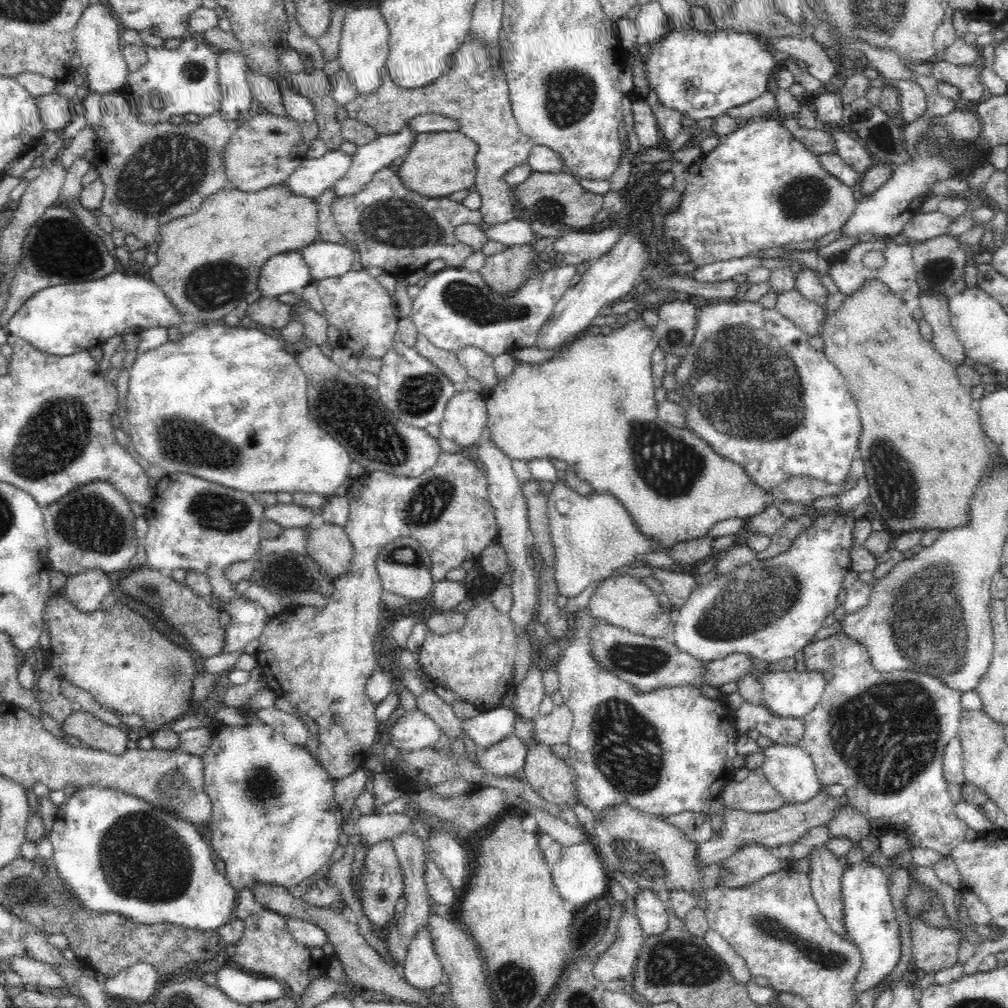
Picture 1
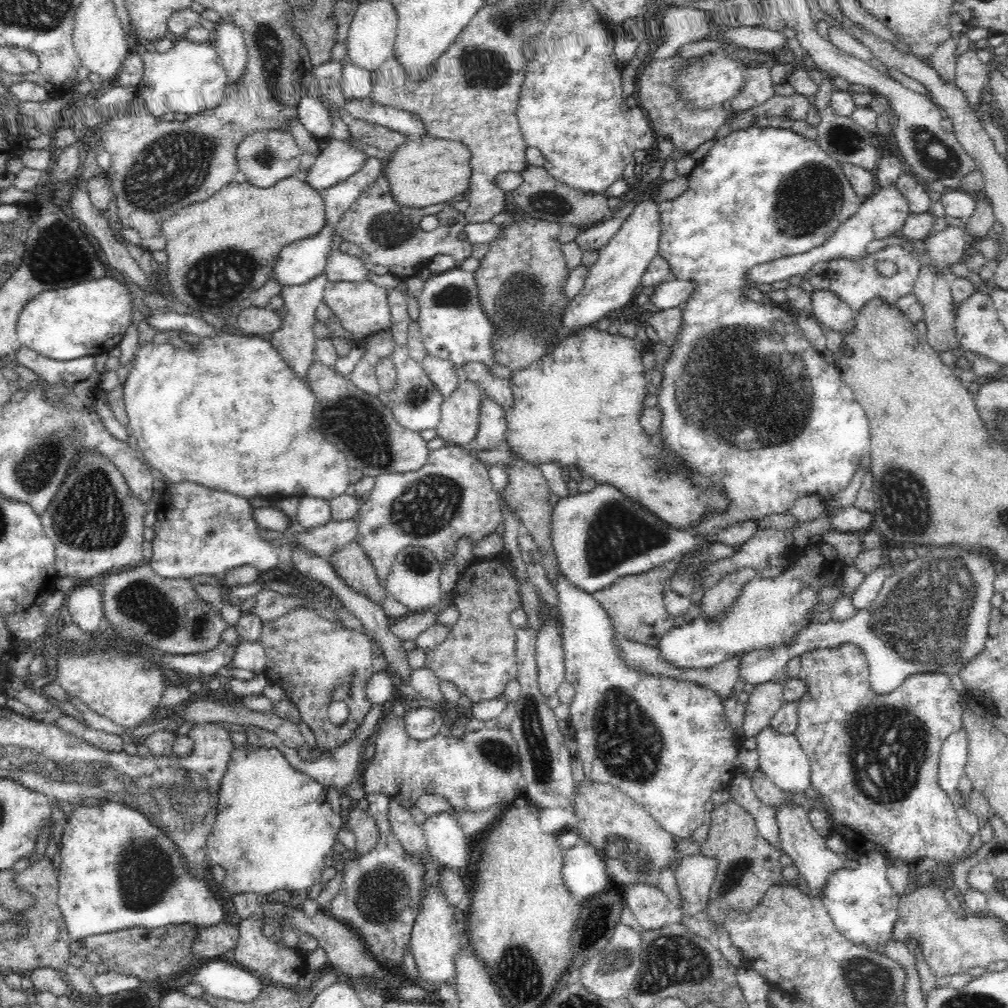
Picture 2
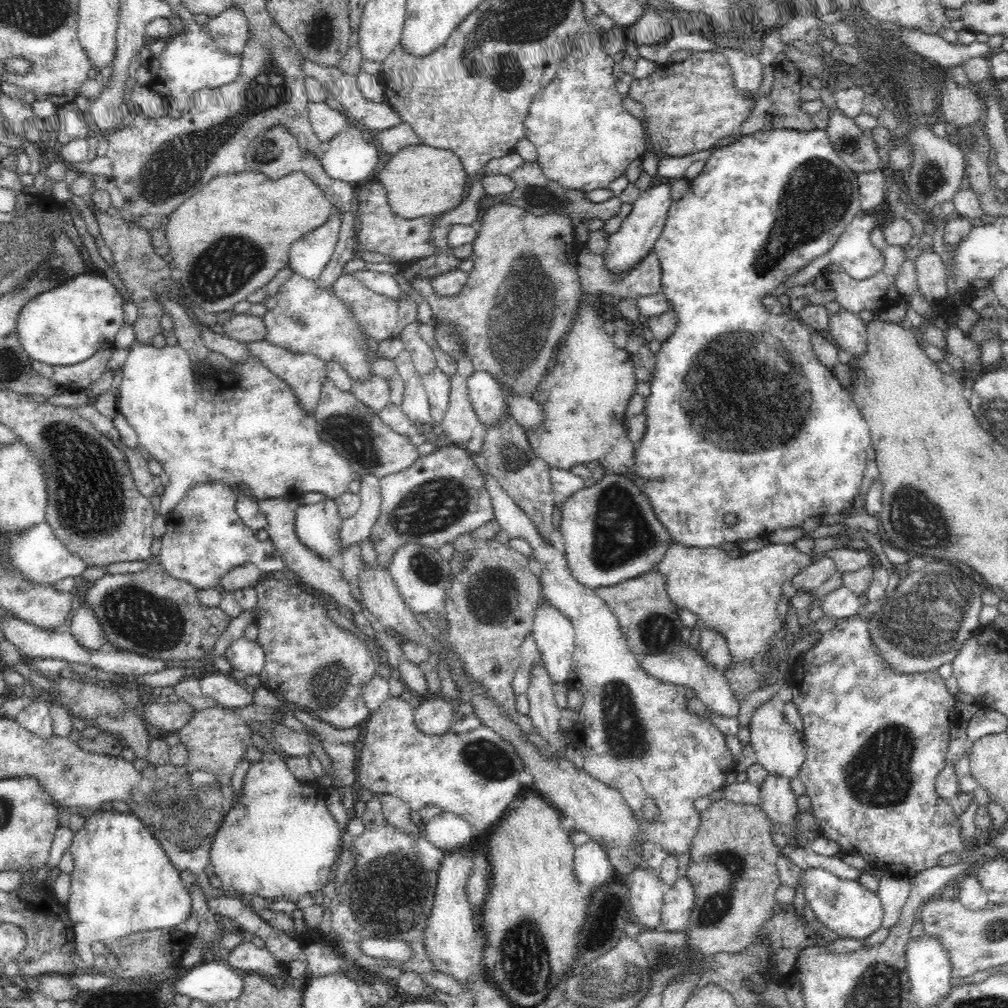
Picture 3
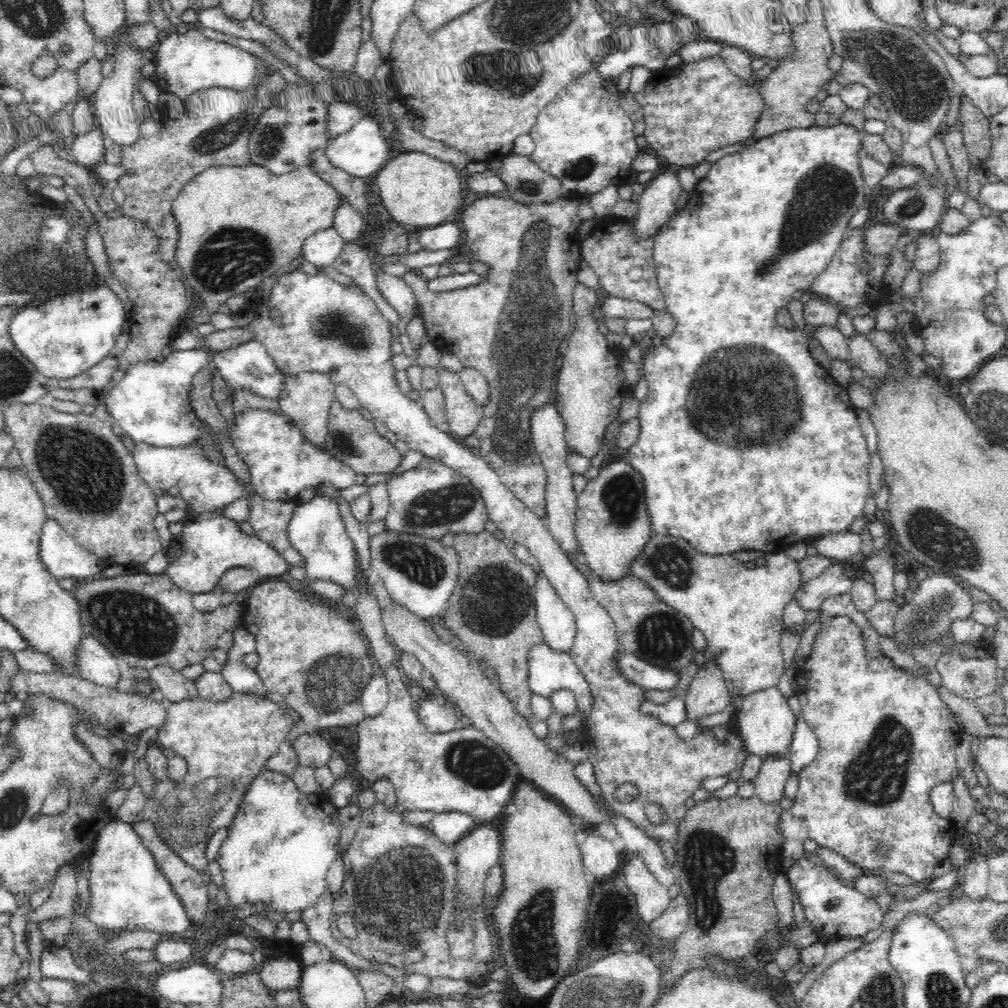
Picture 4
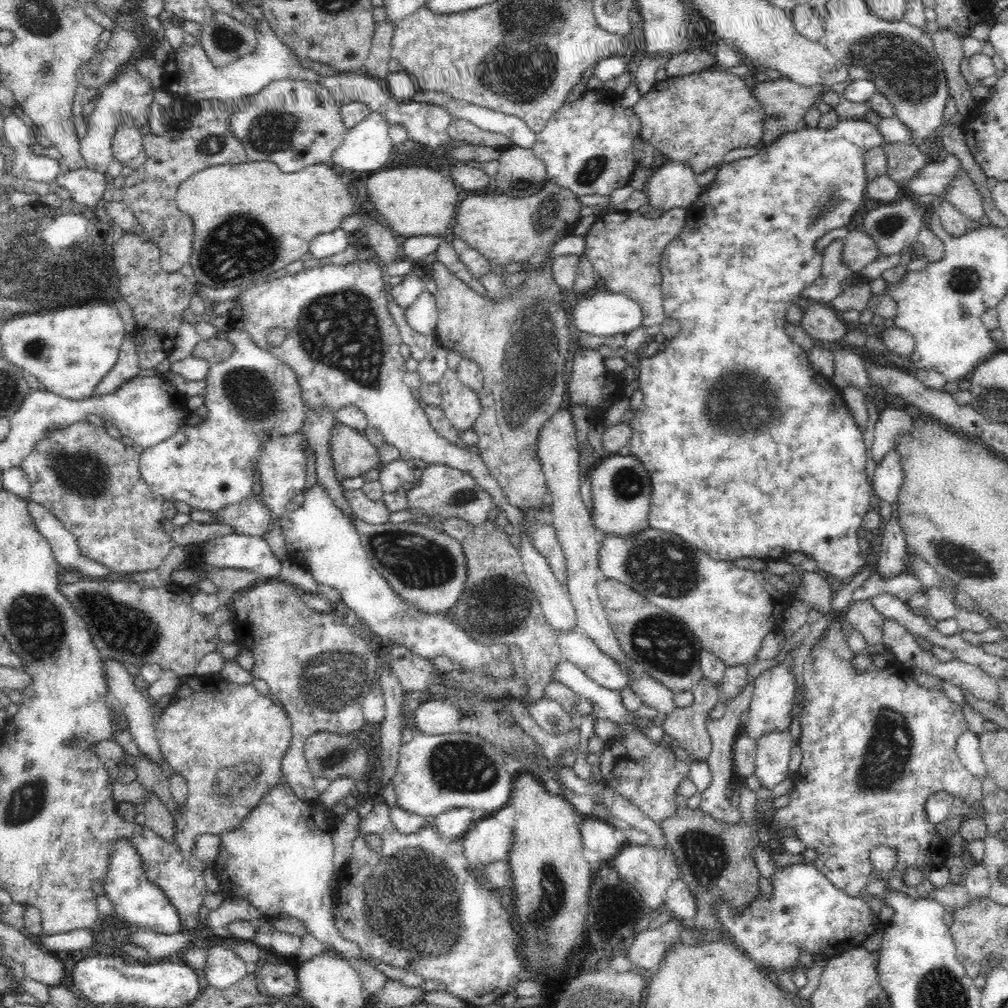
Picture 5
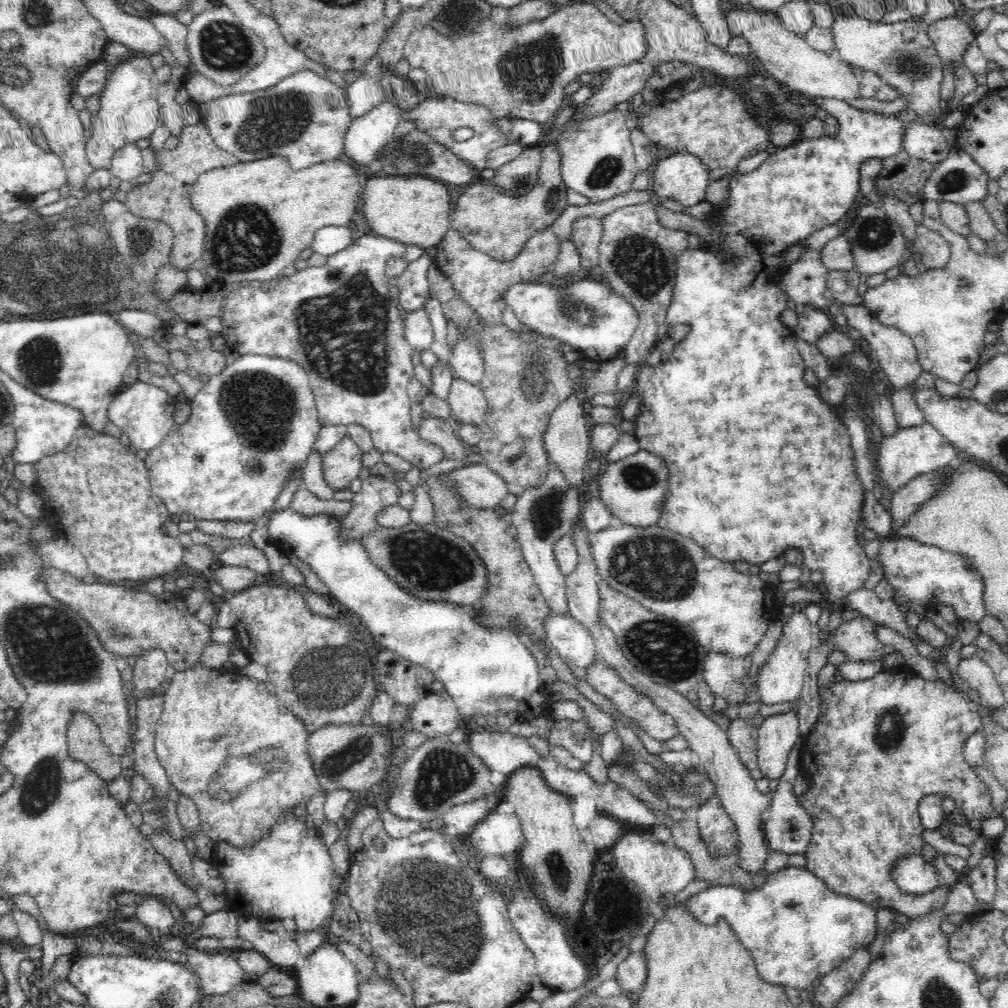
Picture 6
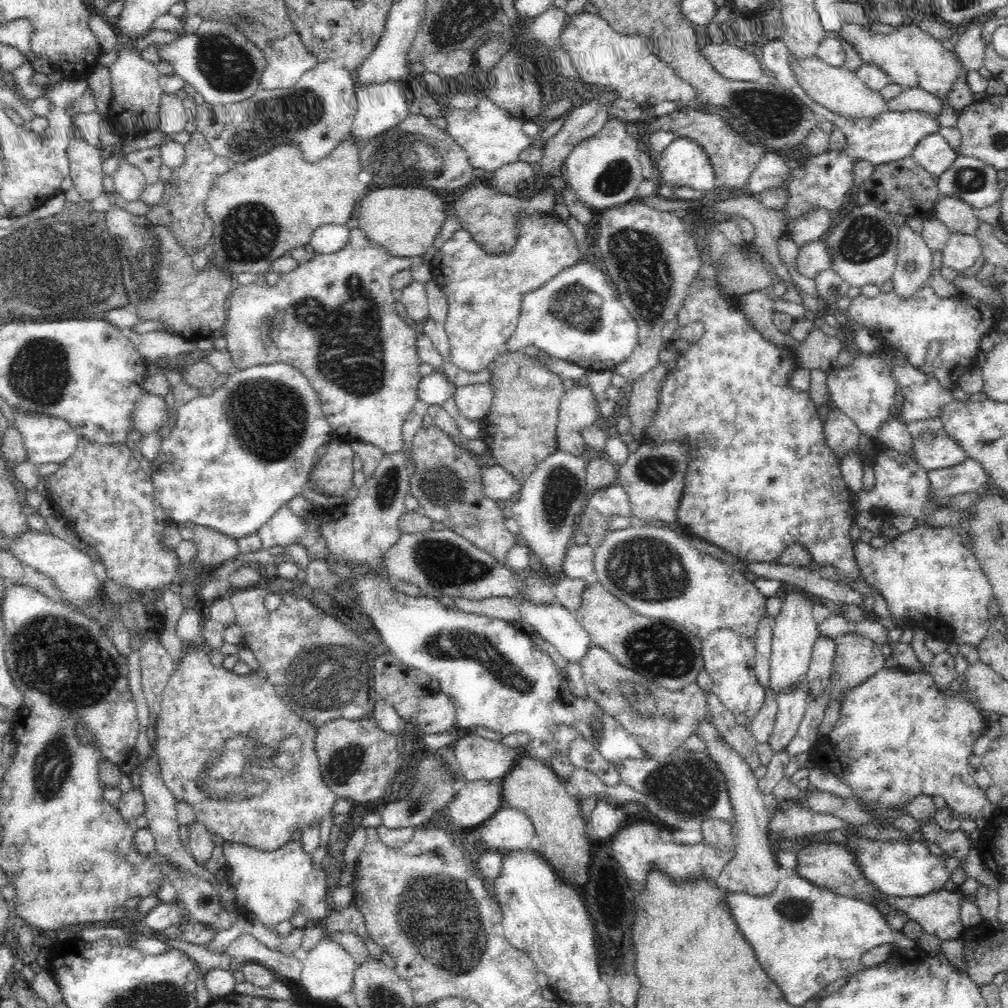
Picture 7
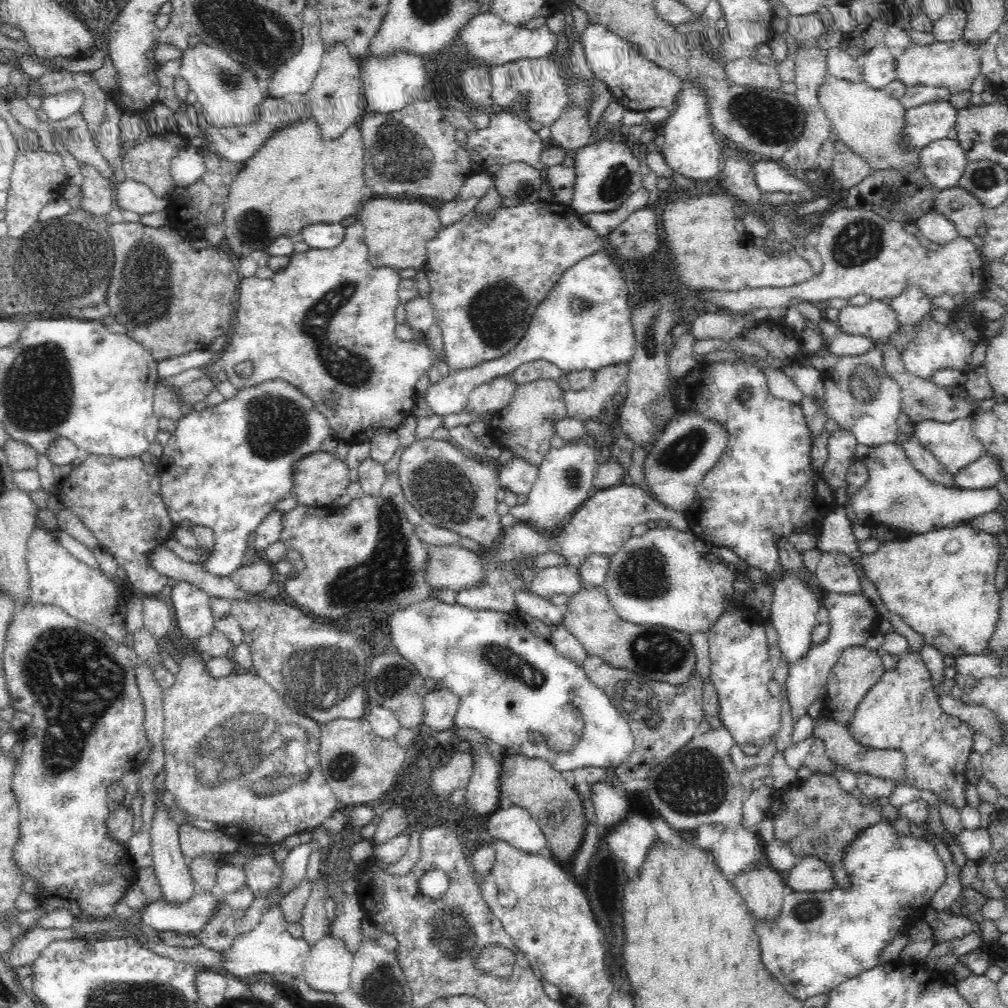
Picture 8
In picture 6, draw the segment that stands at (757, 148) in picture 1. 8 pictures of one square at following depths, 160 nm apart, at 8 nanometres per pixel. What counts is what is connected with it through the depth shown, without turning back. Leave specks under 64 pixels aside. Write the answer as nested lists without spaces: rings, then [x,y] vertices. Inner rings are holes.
[[[835,98],[806,99],[807,102],[818,104],[819,108],[826,110],[829,116],[834,116],[839,122],[838,134],[834,137],[824,136],[815,140],[802,140],[794,146],[783,147],[777,152],[768,154],[766,162],[762,162],[756,170],[742,174],[740,171],[728,178],[729,200],[727,207],[723,209],[714,207],[708,214],[708,223],[716,227],[724,235],[724,250],[728,254],[716,252],[706,244],[706,248],[696,248],[690,244],[676,260],[676,284],[672,292],[672,302],[667,310],[665,322],[669,325],[690,325],[689,334],[676,343],[672,355],[667,362],[661,362],[657,366],[649,366],[645,362],[639,366],[637,373],[638,392],[642,397],[641,411],[635,420],[635,439],[640,443],[640,448],[658,455],[666,461],[670,470],[669,484],[666,490],[666,498],[662,504],[662,514],[658,525],[660,527],[677,532],[696,544],[702,545],[710,555],[732,563],[736,560],[746,560],[750,564],[766,562],[772,557],[779,557],[785,550],[796,548],[804,555],[805,566],[811,570],[819,570],[823,573],[823,582],[828,589],[827,598],[822,605],[832,606],[834,602],[844,598],[845,594],[858,590],[864,586],[864,582],[870,578],[870,559],[864,552],[864,546],[859,543],[856,535],[856,526],[861,519],[866,490],[858,481],[858,475],[853,467],[853,452],[851,440],[846,424],[838,419],[836,407],[824,403],[820,399],[818,388],[806,385],[804,372],[806,364],[794,342],[794,331],[781,323],[781,312],[787,308],[787,294],[779,287],[781,278],[789,271],[789,267],[781,268],[781,252],[789,246],[801,244],[809,234],[815,230],[823,229],[829,224],[837,224],[844,214],[848,213],[850,206],[856,200],[859,188],[859,168],[861,164],[872,158],[888,158],[894,156],[903,149],[906,132],[904,120],[898,119],[895,114],[876,114],[858,110],[844,100]]]

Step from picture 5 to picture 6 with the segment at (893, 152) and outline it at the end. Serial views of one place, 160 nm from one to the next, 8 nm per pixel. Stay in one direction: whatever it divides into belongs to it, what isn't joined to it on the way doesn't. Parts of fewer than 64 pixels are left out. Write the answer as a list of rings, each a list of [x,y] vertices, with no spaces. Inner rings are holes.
[[[903,149],[894,156],[882,159],[882,170],[876,176],[875,192],[882,196],[895,196],[908,206],[918,200],[925,201],[922,195],[924,182],[930,178],[934,165],[927,160],[910,156]]]

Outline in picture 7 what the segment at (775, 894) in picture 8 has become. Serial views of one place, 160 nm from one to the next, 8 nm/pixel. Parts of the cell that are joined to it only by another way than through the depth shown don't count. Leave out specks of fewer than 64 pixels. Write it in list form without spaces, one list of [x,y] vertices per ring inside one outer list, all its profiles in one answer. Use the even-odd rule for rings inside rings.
[[[702,720],[694,736],[700,736],[704,740],[707,745],[706,753],[710,759],[714,759],[720,773],[726,779],[728,797],[732,803],[733,819],[737,828],[737,846],[734,857],[724,866],[715,882],[719,888],[724,888],[728,892],[758,897],[770,895],[781,880],[779,865],[775,858],[776,852],[772,852],[770,829],[768,828],[779,800],[773,794],[766,795],[758,790],[759,780],[754,777],[749,764],[744,761],[738,751],[727,744],[712,722]]]

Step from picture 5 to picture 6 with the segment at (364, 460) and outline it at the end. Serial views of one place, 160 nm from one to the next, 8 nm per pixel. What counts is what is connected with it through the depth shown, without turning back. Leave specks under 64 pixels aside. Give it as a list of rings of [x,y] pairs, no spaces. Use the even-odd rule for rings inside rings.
[[[346,435],[336,446],[326,452],[322,458],[324,479],[330,489],[340,491],[349,489],[351,483],[359,478],[362,468],[363,452]]]

